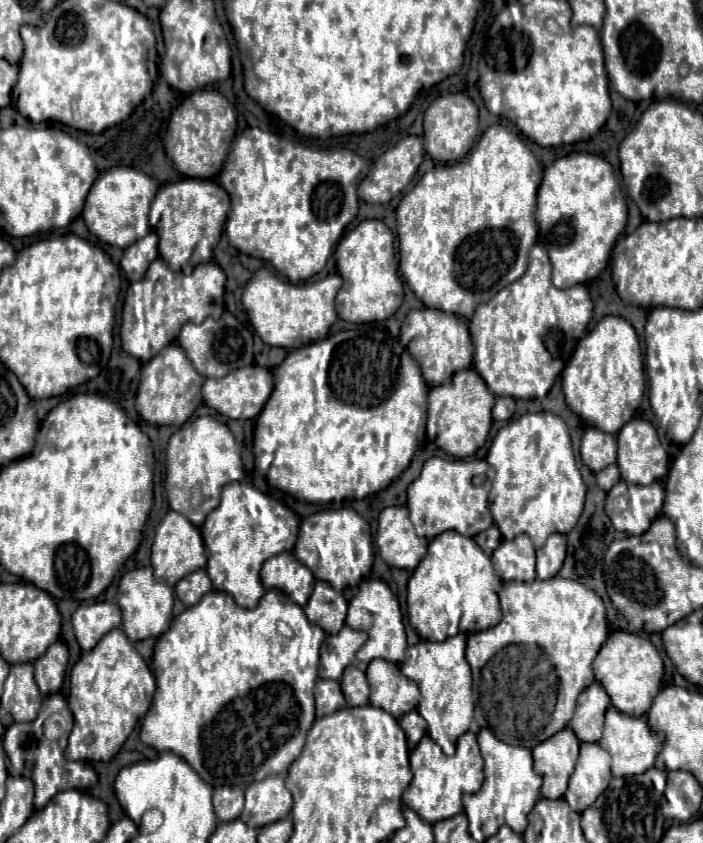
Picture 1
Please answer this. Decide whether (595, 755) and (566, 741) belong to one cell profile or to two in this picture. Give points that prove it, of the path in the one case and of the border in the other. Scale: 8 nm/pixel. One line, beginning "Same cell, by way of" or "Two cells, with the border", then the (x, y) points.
Two cells, with the border (563, 797), (568, 788), (569, 778), (571, 777), (571, 774), (573, 774), (575, 764), (577, 763), (577, 758), (580, 752), (580, 743)

